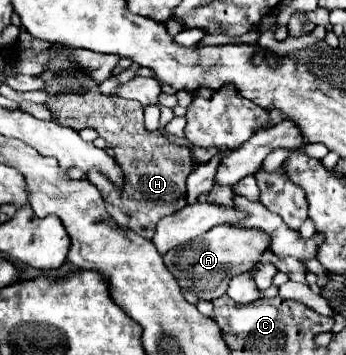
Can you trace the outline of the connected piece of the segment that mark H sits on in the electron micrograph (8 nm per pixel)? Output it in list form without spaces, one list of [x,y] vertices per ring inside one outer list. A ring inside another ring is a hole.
[[[91,79],[91,87],[81,91],[49,91],[51,87],[45,87],[45,91],[51,95],[51,99],[45,103],[53,117],[75,117],[69,119],[71,129],[83,129],[93,127],[99,131],[103,139],[109,139],[115,151],[115,161],[119,167],[123,167],[125,183],[123,187],[115,187],[105,175],[89,173],[87,179],[103,193],[103,199],[107,203],[107,211],[113,219],[121,221],[119,215],[129,215],[129,227],[139,233],[145,239],[151,239],[155,233],[155,225],[161,217],[171,215],[185,207],[185,179],[193,171],[191,163],[191,151],[187,147],[175,145],[167,141],[161,133],[149,133],[143,127],[143,105],[121,99],[117,95],[103,95],[99,91],[99,85]],[[87,117],[87,125],[83,125],[83,119]],[[137,161],[137,163],[135,163]]]

